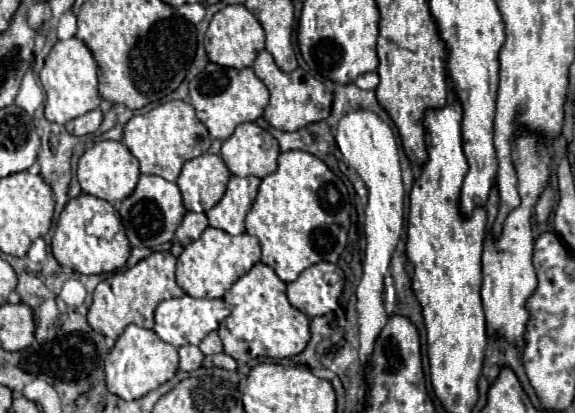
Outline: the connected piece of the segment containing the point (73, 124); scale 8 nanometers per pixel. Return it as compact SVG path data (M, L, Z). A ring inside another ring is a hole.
M95 109L95 111L89 111L89 113L81 115L81 117L71 119L71 121L69 121L65 127L67 127L67 131L69 131L71 135L83 137L83 135L95 133L95 131L99 129L101 121L103 121L103 113L101 113L99 109Z

